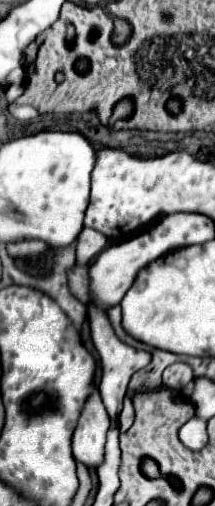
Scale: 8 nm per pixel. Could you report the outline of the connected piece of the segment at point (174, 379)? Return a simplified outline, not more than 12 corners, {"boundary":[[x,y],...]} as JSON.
{"boundary":[[184,362],[168,366],[162,374],[164,386],[184,388],[194,378]]}

